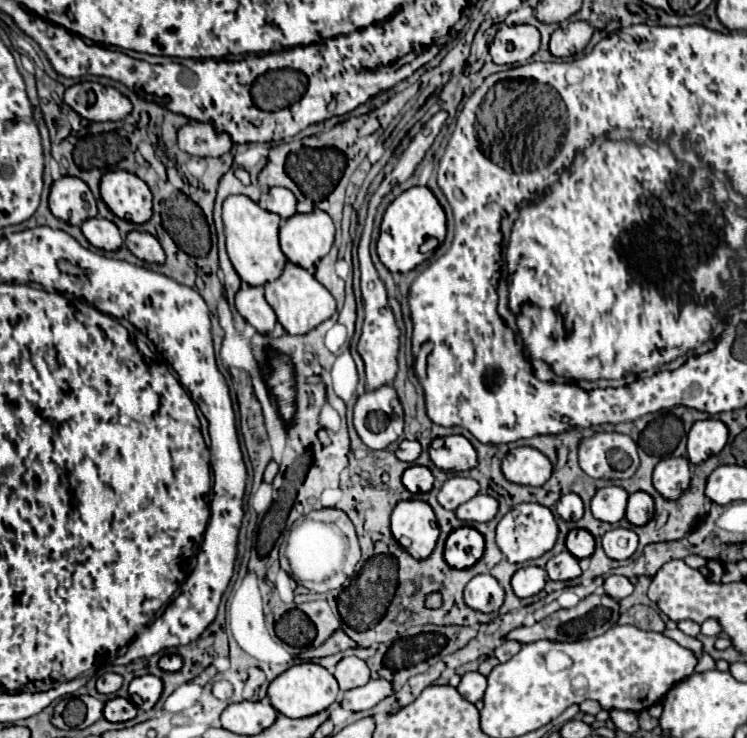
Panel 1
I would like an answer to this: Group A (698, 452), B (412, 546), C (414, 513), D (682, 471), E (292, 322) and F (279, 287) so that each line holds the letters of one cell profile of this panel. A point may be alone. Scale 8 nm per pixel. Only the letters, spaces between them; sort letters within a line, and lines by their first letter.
A
B C
D
E F

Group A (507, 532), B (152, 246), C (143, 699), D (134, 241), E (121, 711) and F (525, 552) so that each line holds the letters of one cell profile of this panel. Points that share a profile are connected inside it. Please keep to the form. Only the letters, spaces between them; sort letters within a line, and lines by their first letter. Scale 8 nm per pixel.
A F
B D
C
E

